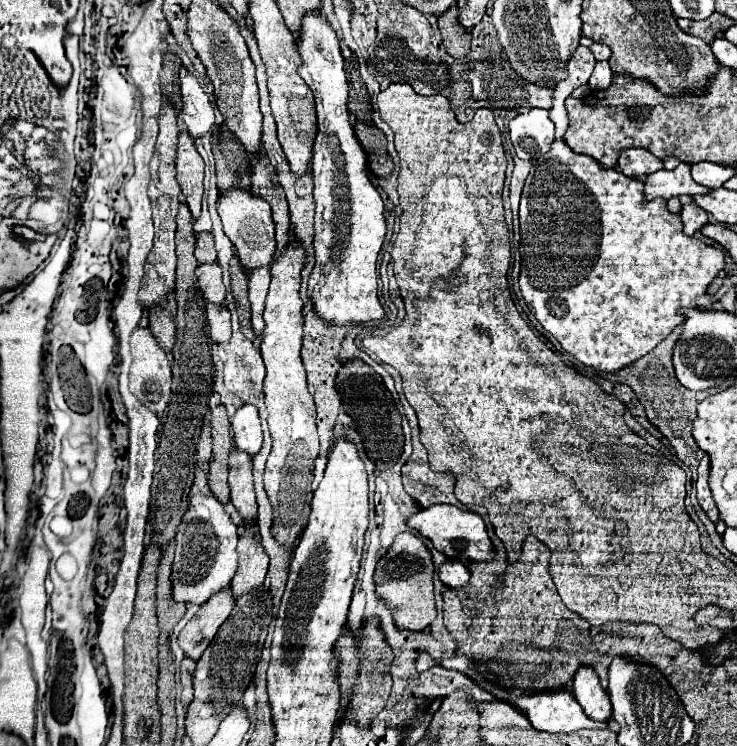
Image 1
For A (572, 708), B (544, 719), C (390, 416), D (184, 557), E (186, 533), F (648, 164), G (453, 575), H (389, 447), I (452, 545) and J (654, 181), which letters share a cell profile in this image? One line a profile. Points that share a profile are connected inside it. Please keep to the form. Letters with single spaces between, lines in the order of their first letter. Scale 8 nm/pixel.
A B
C H
D E
F
G
I
J

